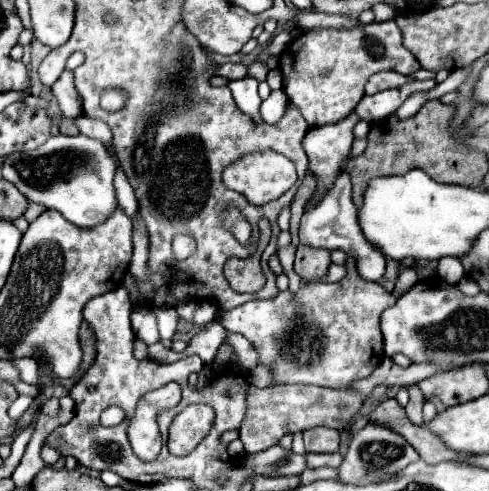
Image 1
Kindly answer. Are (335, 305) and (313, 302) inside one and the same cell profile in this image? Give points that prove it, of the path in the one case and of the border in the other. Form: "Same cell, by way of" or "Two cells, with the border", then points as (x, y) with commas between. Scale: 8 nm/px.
Same cell, by way of (324, 303)

